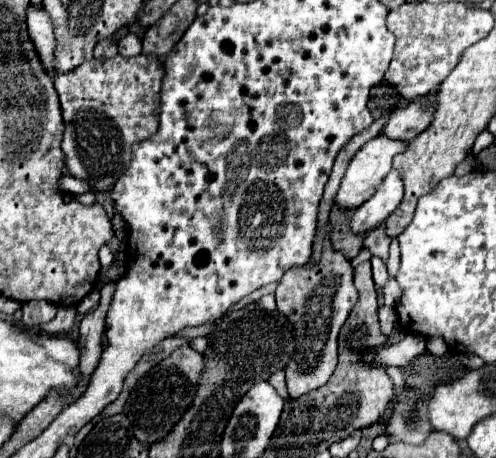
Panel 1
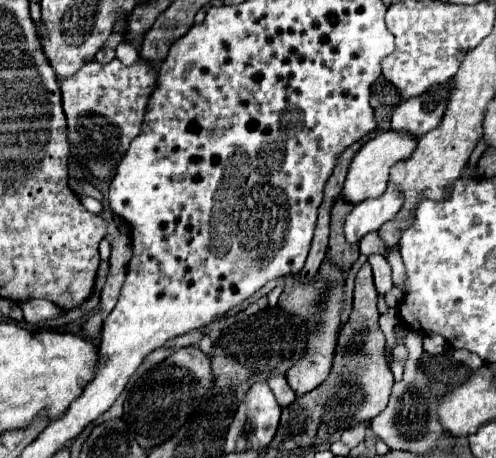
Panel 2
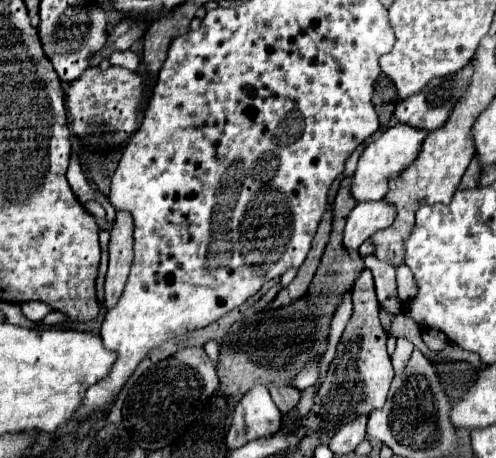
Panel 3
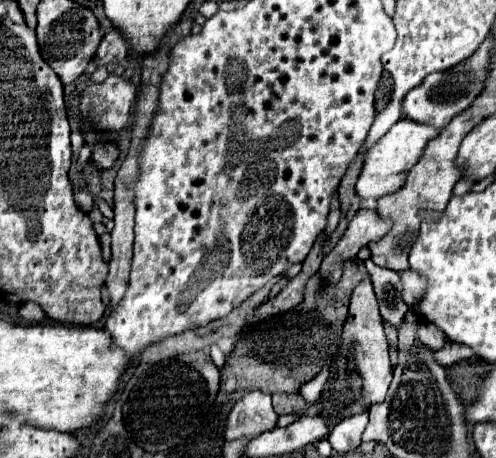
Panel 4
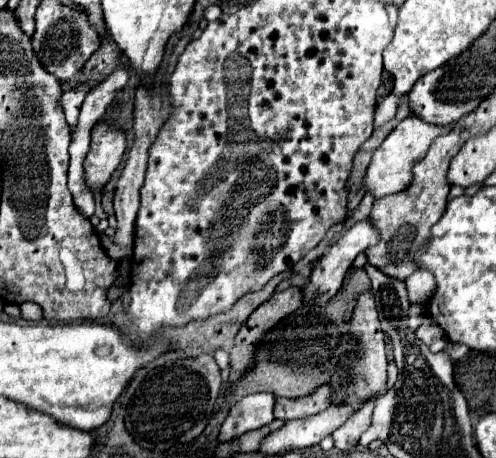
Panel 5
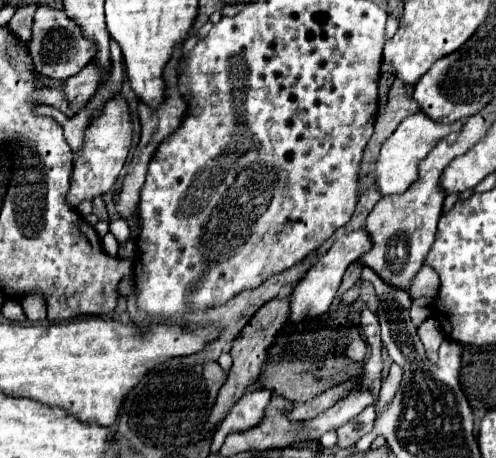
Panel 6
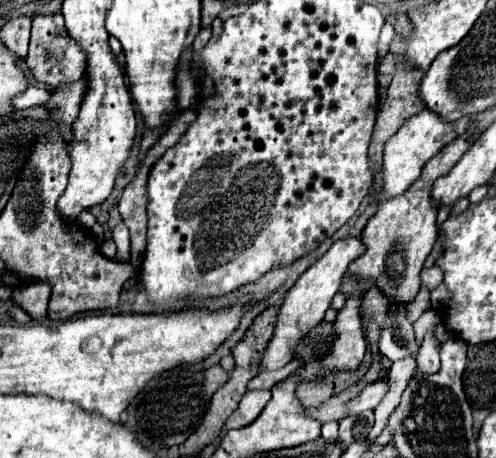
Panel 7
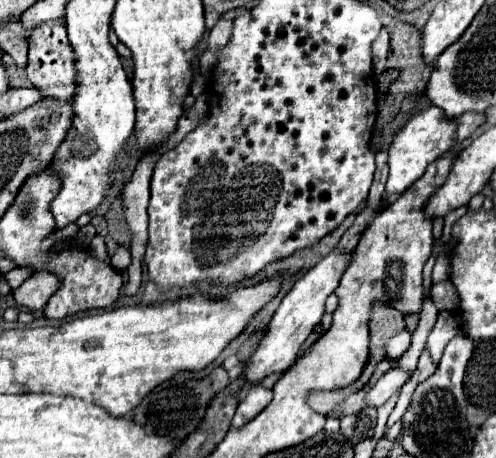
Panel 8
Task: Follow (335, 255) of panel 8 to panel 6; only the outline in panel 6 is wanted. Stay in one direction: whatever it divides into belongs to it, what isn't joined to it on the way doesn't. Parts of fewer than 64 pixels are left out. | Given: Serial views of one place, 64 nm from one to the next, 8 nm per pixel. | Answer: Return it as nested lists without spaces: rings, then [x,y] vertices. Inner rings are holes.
[[[358,228],[350,234],[344,234],[340,236],[332,248],[322,256],[318,258],[318,262],[308,270],[308,274],[298,282],[298,286],[294,288],[292,292],[292,304],[290,304],[290,320],[298,322],[306,316],[318,316],[318,314],[324,314],[328,312],[338,288],[340,288],[340,282],[342,282],[342,276],[346,272],[346,268],[358,260],[362,254],[366,254],[368,250],[372,248],[372,238],[368,236],[368,232],[364,228]]]

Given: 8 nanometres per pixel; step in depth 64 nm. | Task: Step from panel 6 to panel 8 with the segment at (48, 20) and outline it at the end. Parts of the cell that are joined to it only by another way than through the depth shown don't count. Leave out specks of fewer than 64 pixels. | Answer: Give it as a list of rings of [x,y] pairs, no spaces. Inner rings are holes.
[[[62,18],[42,22],[30,34],[26,72],[28,72],[28,80],[32,82],[32,86],[36,86],[44,94],[44,98],[48,98],[48,96],[54,96],[58,100],[72,98],[72,94],[76,90],[76,56],[74,56],[74,48],[70,46],[70,40],[66,36]]]

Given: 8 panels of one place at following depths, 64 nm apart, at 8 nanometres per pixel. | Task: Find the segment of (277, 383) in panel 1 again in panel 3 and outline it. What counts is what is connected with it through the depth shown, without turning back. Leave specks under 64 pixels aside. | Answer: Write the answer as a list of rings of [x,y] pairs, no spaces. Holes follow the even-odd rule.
[[[272,384],[270,394],[282,414],[290,412],[300,400],[300,392],[294,386],[286,386],[286,384]]]

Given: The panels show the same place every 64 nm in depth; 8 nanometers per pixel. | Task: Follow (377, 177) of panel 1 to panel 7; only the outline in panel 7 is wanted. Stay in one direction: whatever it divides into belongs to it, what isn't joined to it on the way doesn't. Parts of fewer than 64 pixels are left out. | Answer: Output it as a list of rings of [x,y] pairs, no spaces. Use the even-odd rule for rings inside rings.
[[[426,108],[420,114],[410,116],[384,146],[382,178],[384,178],[386,196],[392,198],[396,194],[404,194],[406,188],[410,188],[410,184],[414,180],[418,180],[422,164],[428,162],[430,156],[436,154],[440,148],[444,148],[448,142],[452,142],[452,138],[464,134],[468,124],[470,124],[470,118],[460,118],[454,124],[452,122],[444,122],[434,112],[428,112]]]

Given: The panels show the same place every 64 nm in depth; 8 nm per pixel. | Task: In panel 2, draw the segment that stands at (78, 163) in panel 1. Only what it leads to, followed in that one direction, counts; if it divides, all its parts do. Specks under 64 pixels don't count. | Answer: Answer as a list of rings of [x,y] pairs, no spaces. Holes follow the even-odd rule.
[[[114,58],[108,64],[96,60],[84,64],[80,72],[58,80],[62,106],[68,120],[68,142],[74,162],[98,180],[114,176],[130,142],[140,136],[150,96],[156,88],[158,74],[148,60],[136,60],[132,66]]]

